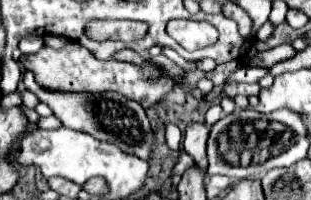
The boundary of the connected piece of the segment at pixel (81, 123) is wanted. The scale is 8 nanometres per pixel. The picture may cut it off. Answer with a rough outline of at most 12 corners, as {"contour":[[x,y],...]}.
{"contour":[[27,90],[63,126],[149,160],[155,132],[123,94],[53,94]]}

